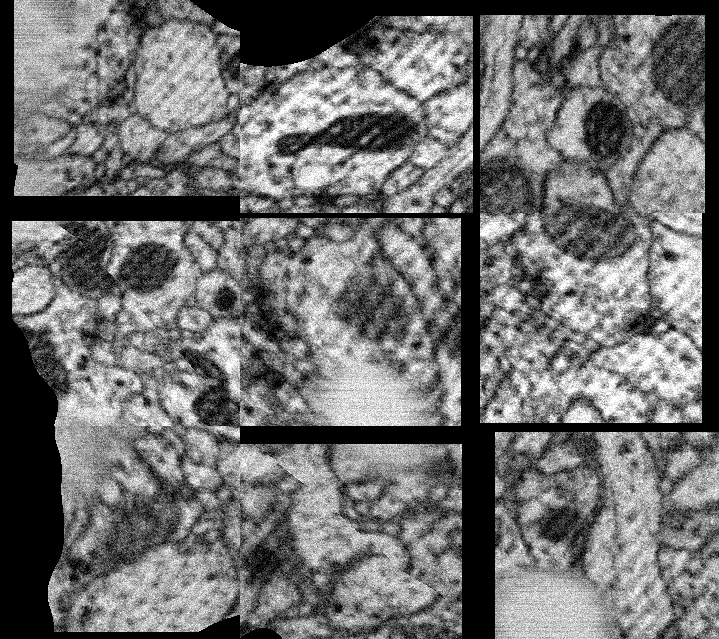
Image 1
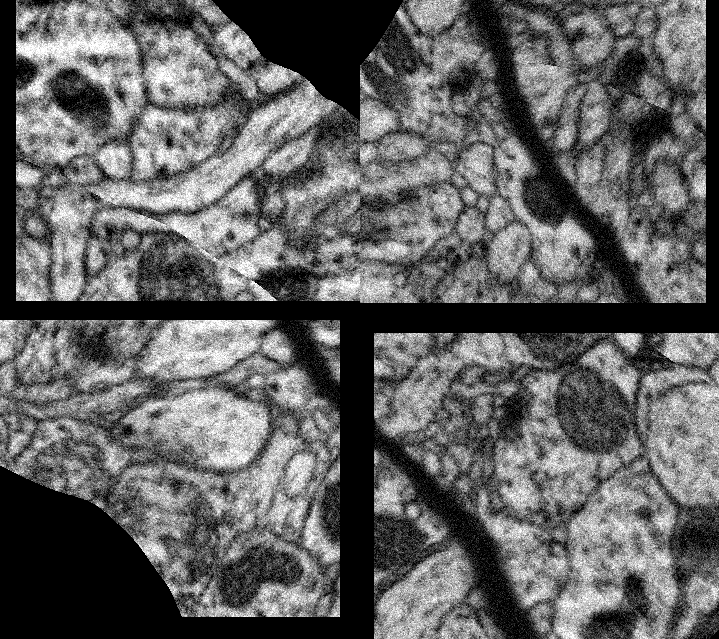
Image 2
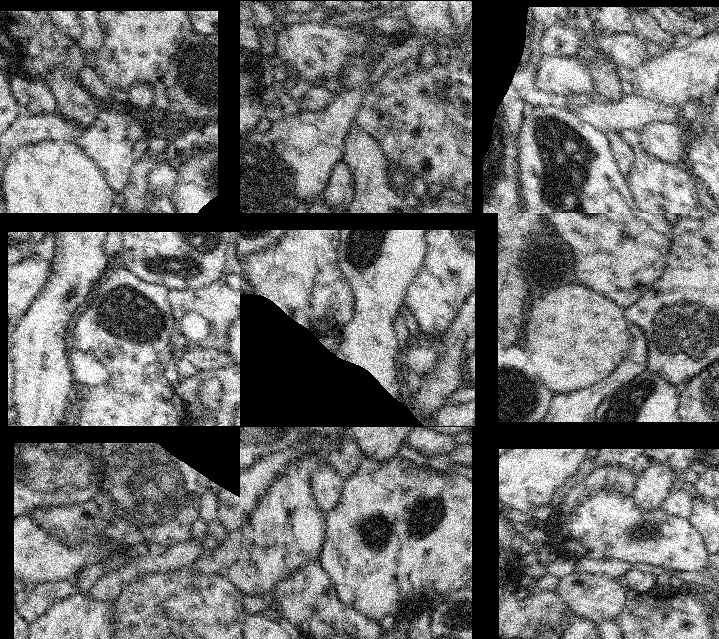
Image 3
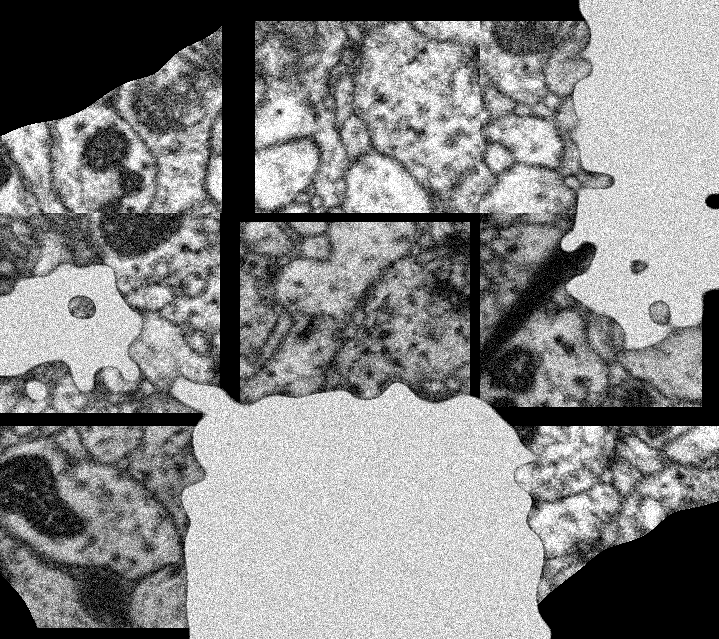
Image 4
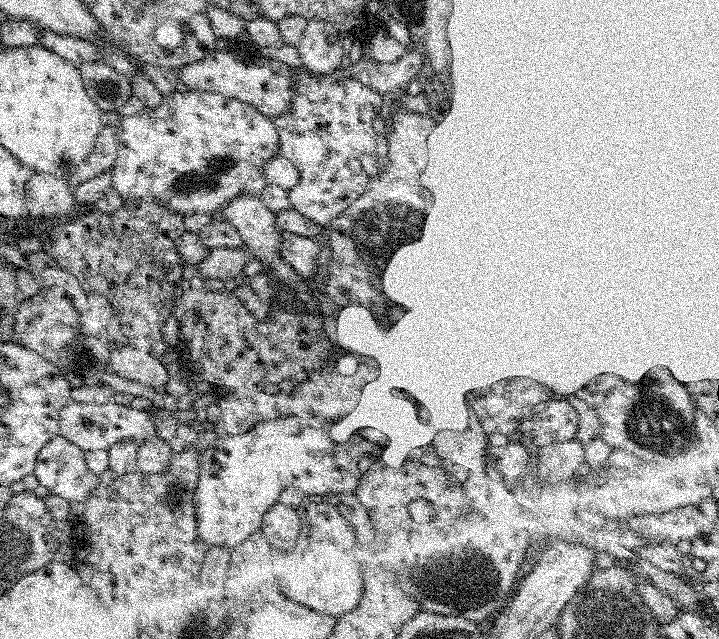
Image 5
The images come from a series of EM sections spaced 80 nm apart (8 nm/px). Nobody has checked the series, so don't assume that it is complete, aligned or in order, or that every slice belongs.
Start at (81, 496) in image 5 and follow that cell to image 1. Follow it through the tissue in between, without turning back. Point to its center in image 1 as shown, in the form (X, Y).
(147, 416)

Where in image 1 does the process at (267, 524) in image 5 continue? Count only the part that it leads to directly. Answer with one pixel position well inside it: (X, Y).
(351, 467)

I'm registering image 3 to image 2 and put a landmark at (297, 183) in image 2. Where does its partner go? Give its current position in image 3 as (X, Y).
(391, 349)

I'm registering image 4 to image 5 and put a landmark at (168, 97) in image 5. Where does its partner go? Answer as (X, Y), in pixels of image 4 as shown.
(609, 454)

